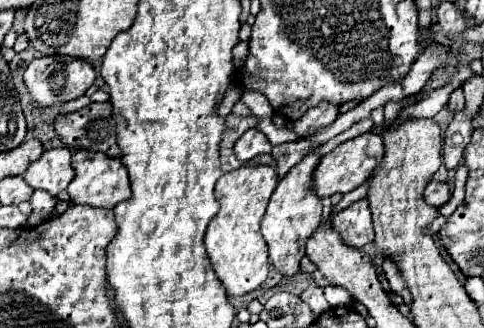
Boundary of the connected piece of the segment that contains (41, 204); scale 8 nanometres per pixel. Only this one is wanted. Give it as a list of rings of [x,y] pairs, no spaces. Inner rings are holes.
[[[34,191],[30,203],[34,205],[34,213],[28,219],[28,223],[30,225],[40,225],[52,213],[52,209],[56,205],[56,199],[50,193],[46,193],[46,191]]]

